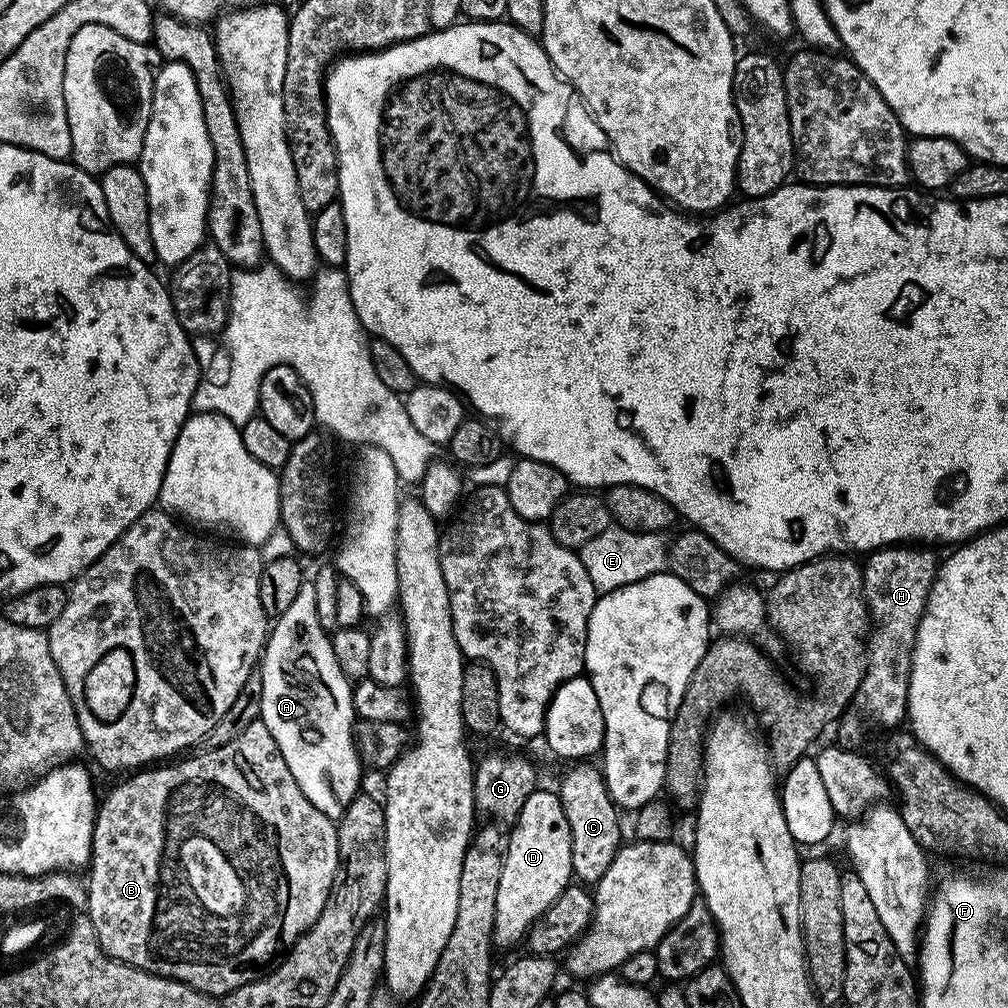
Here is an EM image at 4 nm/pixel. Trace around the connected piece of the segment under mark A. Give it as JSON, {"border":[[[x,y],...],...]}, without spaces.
{"border":[[[305,582],[302,590],[294,597],[294,603],[286,609],[286,614],[275,617],[268,633],[268,642],[264,645],[264,655],[258,665],[258,675],[262,678],[262,710],[259,720],[264,723],[266,730],[274,734],[274,742],[278,742],[278,750],[282,750],[282,758],[286,758],[286,766],[290,766],[290,774],[294,774],[294,782],[302,786],[302,794],[322,810],[333,822],[339,821],[340,815],[350,806],[352,799],[361,791],[360,788],[360,770],[362,771],[362,761],[359,750],[356,748],[356,723],[358,717],[356,707],[352,701],[353,681],[345,676],[343,670],[338,666],[338,658],[334,658],[334,646],[332,637],[318,620],[318,606],[314,606],[314,586],[311,582]]]}

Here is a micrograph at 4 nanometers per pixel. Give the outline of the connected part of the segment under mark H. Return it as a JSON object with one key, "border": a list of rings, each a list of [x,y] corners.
{"border":[[[889,546],[887,548],[877,548],[876,551],[867,553],[866,560],[868,564],[863,565],[864,569],[864,599],[868,601],[868,614],[874,627],[871,629],[870,635],[866,640],[866,663],[864,666],[864,677],[862,682],[856,687],[854,699],[856,704],[873,720],[876,724],[881,724],[884,730],[892,730],[897,726],[905,723],[908,714],[908,691],[910,690],[910,670],[912,669],[912,655],[914,654],[914,646],[916,645],[916,631],[922,622],[922,614],[926,610],[926,602],[928,595],[932,589],[933,582],[936,581],[936,570],[938,567],[938,556],[936,556],[931,547],[928,546]]]}

